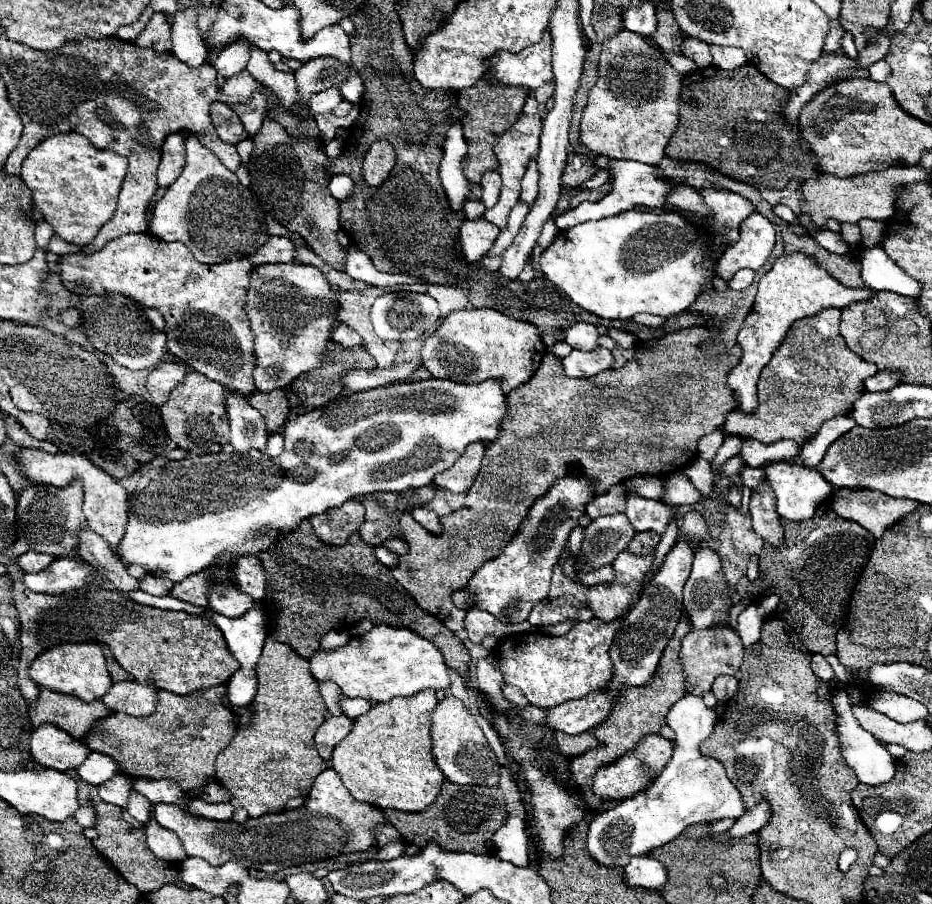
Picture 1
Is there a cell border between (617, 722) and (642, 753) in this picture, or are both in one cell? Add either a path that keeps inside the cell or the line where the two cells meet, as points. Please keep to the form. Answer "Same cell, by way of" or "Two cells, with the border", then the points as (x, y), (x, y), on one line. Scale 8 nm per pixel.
Two cells, with the border (593, 779), (595, 772), (601, 766), (606, 766), (620, 758), (624, 753), (630, 752), (641, 741), (641, 738), (649, 734), (660, 734)

